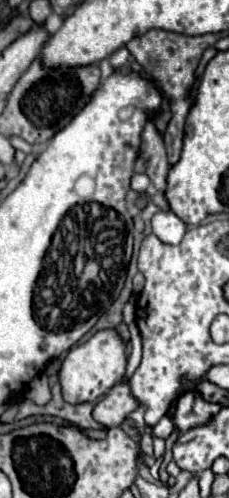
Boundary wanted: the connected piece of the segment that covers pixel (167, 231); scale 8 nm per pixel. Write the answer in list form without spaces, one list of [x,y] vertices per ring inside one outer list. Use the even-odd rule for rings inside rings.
[[[158,210],[152,218],[152,232],[166,244],[178,244],[186,232],[186,224],[172,210]]]

